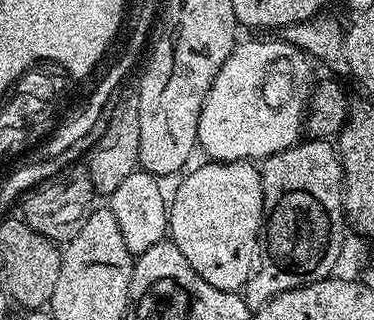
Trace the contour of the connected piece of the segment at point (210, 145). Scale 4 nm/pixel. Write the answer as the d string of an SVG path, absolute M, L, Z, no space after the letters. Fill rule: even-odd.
M248 40L235 45L224 60L202 105L198 146L215 162L261 160L297 145L304 132L305 113L316 82L313 63L295 43Z

